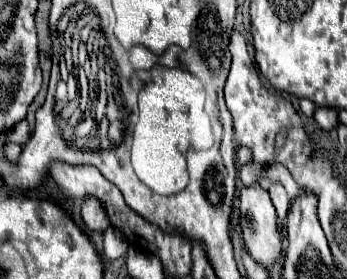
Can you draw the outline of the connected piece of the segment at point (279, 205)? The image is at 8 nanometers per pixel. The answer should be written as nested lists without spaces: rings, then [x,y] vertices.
[[[273,185],[273,187],[269,189],[269,195],[271,195],[271,201],[273,201],[275,209],[277,209],[279,227],[283,227],[283,225],[285,225],[285,217],[287,217],[287,211],[289,211],[289,203],[291,203],[291,201],[289,201],[289,197],[287,197],[283,185]]]

